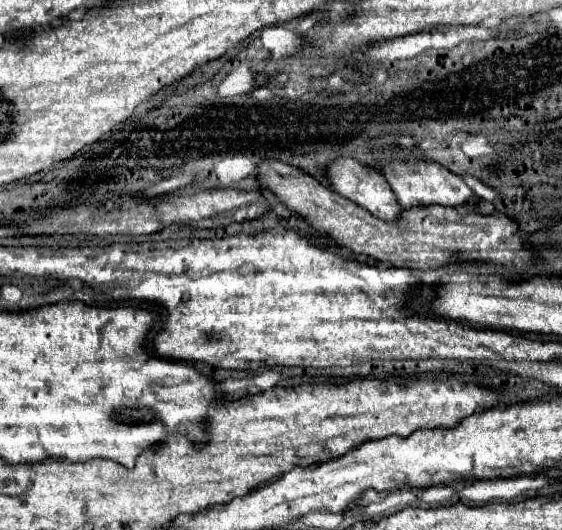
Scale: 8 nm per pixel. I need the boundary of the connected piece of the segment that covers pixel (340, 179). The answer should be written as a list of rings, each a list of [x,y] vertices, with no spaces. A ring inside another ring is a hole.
[[[335,158],[327,164],[327,180],[331,184],[331,188],[343,196],[343,198],[349,198],[351,202],[363,206],[365,210],[369,210],[373,216],[379,216],[381,220],[395,220],[401,212],[401,206],[397,202],[397,198],[393,196],[393,190],[391,186],[387,184],[385,176],[373,168],[373,166],[367,166],[367,164],[361,164],[353,158]]]

